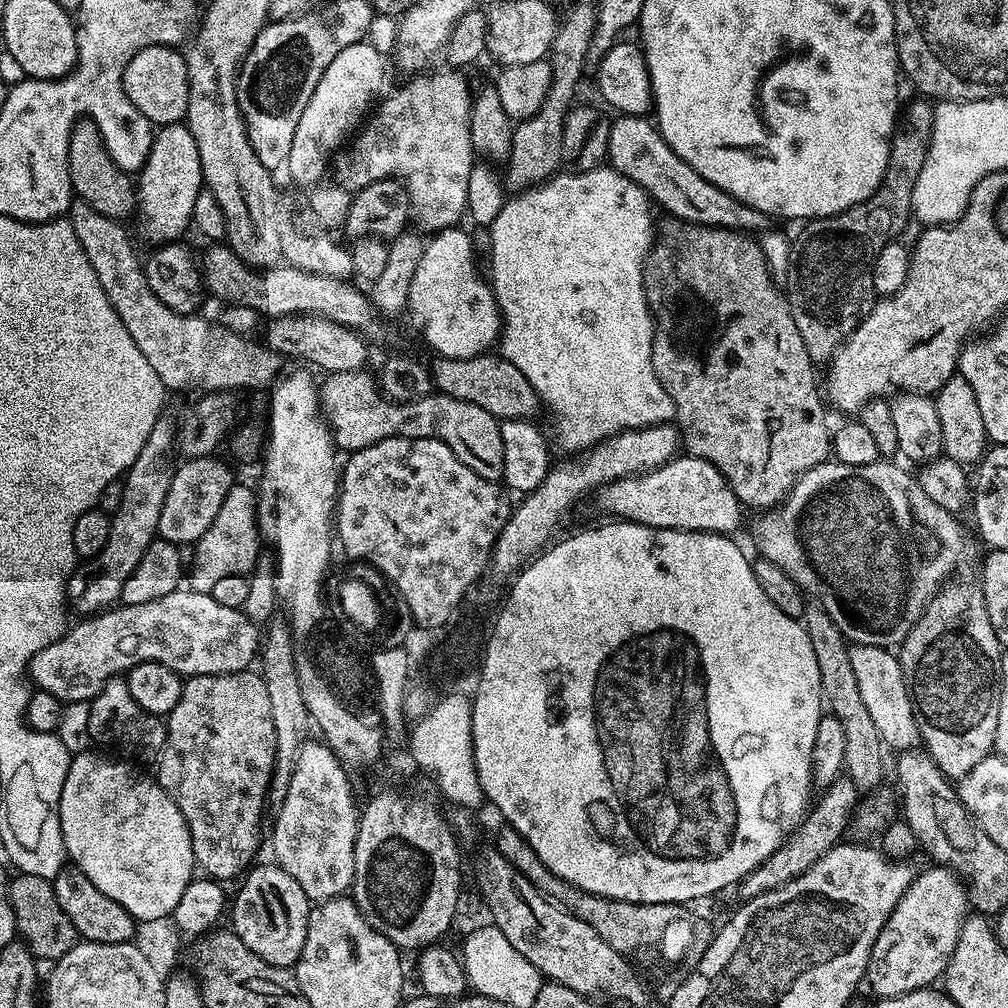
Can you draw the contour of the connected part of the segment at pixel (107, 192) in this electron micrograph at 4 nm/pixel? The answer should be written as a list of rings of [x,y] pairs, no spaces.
[[[80,118],[72,125],[68,134],[68,175],[75,195],[107,216],[124,218],[120,216],[126,215],[131,208],[133,211],[136,200],[133,181],[131,184],[128,181],[131,179],[111,160],[95,119]]]

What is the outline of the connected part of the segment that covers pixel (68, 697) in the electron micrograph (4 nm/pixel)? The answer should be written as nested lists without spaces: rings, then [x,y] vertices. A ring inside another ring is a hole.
[[[177,590],[166,594],[166,598],[158,598],[154,602],[146,602],[145,604],[127,604],[125,606],[119,606],[114,612],[108,612],[112,610],[104,610],[99,614],[89,615],[80,625],[71,627],[68,632],[65,633],[63,639],[57,640],[55,643],[46,647],[33,658],[30,665],[30,676],[32,672],[31,679],[34,681],[36,679],[35,687],[37,689],[49,692],[52,696],[58,697],[61,702],[75,702],[78,700],[91,701],[92,697],[96,696],[101,690],[102,686],[110,677],[118,676],[127,673],[129,670],[136,667],[138,664],[146,664],[150,660],[159,660],[164,663],[168,668],[174,669],[175,672],[180,673],[183,668],[196,668],[198,669],[198,676],[221,676],[224,672],[243,672],[249,667],[248,664],[251,661],[257,659],[258,654],[252,650],[252,644],[257,647],[261,647],[262,644],[262,632],[261,629],[257,629],[252,632],[252,628],[257,624],[251,619],[243,610],[238,608],[233,608],[232,611],[228,612],[230,606],[221,606],[218,602],[205,602],[205,604],[196,604],[197,597],[193,595],[191,591],[188,590]]]

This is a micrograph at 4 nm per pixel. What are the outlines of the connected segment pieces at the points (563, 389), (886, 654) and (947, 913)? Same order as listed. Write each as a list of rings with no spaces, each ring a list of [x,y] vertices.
[[[601,166],[595,170],[577,171],[577,176],[557,175],[547,181],[543,186],[535,190],[528,190],[525,196],[518,196],[514,200],[509,199],[503,206],[501,212],[494,218],[490,225],[492,231],[492,280],[490,287],[496,297],[496,307],[500,310],[502,317],[502,335],[499,337],[499,347],[502,354],[530,382],[530,386],[537,397],[556,415],[556,440],[568,452],[580,452],[583,448],[591,449],[603,441],[616,436],[619,433],[629,430],[648,429],[653,425],[667,425],[673,419],[672,401],[667,398],[656,400],[656,392],[661,391],[658,378],[652,369],[652,329],[654,327],[652,318],[646,317],[643,313],[643,301],[641,301],[640,290],[636,292],[636,282],[628,282],[630,296],[634,296],[634,312],[636,314],[618,314],[618,278],[634,276],[636,268],[640,266],[640,254],[634,252],[644,252],[644,240],[648,240],[648,232],[654,224],[654,218],[648,213],[649,197],[644,189],[639,188],[628,176],[613,170],[608,166]]]
[[[865,642],[853,647],[850,651],[850,666],[854,675],[856,692],[859,692],[862,700],[861,703],[872,716],[877,732],[880,735],[881,741],[887,747],[894,746],[896,750],[914,750],[917,749],[922,742],[920,733],[920,720],[915,709],[915,704],[908,692],[908,684],[905,682],[904,671],[901,670],[900,657],[895,651],[881,647],[879,644]]]
[[[936,867],[926,869],[913,879],[888,916],[880,942],[874,944],[872,972],[866,976],[866,984],[877,992],[877,997],[901,996],[935,985],[943,977],[944,965],[956,949],[960,926],[966,916],[966,892],[953,871]]]

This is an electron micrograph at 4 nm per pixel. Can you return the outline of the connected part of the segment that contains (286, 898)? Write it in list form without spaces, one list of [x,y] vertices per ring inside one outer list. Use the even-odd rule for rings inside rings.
[[[269,862],[255,868],[243,877],[244,885],[237,890],[236,901],[233,904],[231,901],[231,931],[236,932],[238,938],[242,938],[254,954],[258,954],[258,958],[279,968],[291,969],[300,959],[306,942],[310,911],[308,895],[293,876],[286,874],[286,870],[275,863]]]

